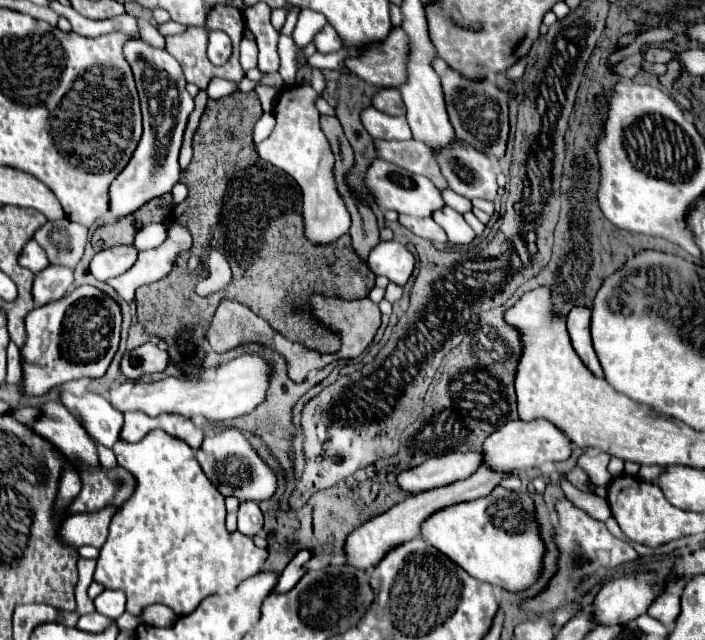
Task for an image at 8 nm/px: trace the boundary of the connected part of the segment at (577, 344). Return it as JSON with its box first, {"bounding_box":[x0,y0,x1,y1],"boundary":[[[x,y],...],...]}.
{"bounding_box":[568,308,604,378],"boundary":[[[574,308],[574,312],[570,312],[568,320],[568,334],[570,334],[570,342],[572,348],[576,350],[576,354],[580,356],[580,360],[586,364],[586,368],[598,376],[604,378],[602,366],[596,358],[596,352],[592,348],[592,338],[590,338],[590,308]]]}

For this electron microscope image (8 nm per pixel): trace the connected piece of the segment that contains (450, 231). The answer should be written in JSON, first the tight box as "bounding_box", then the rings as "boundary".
{"bounding_box":[434,206,476,246],"boundary":[[[444,206],[442,210],[438,210],[434,214],[434,220],[446,230],[448,238],[450,238],[450,244],[456,244],[456,246],[468,246],[474,242],[476,234],[474,230],[466,224],[464,216],[458,214],[456,210]]]}

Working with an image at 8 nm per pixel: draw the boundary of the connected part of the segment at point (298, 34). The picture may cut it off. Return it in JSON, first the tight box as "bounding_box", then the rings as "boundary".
{"bounding_box":[292,10,326,50],"boundary":[[[302,10],[300,16],[298,16],[298,24],[294,28],[294,34],[292,34],[296,48],[300,48],[300,50],[306,48],[324,24],[326,24],[326,16],[312,12],[312,10]]]}

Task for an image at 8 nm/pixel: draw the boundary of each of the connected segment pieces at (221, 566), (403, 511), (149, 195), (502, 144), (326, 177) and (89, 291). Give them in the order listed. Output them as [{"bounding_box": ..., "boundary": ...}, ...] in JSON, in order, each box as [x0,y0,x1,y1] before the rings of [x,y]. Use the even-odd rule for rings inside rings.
[{"bounding_box":[94,430,268,624],"boundary":[[[152,430],[134,444],[118,440],[112,450],[118,464],[136,476],[138,486],[132,498],[112,518],[110,536],[100,548],[94,580],[106,588],[122,590],[128,598],[126,610],[138,620],[138,624],[142,610],[150,604],[164,604],[178,616],[184,616],[194,612],[206,596],[232,592],[240,582],[260,572],[262,564],[268,558],[268,550],[254,546],[252,538],[246,538],[240,532],[226,530],[224,496],[206,480],[194,456],[194,450],[184,440],[162,430]]]},{"bounding_box":[346,464,514,570],"boundary":[[[484,464],[482,468],[478,468],[478,472],[474,472],[474,476],[466,478],[466,480],[458,480],[440,488],[432,488],[432,490],[424,490],[418,492],[414,496],[408,496],[404,502],[396,504],[394,508],[390,508],[388,512],[368,520],[364,526],[360,526],[358,530],[354,530],[348,540],[346,540],[346,556],[348,556],[348,564],[360,566],[370,570],[372,566],[378,564],[378,560],[382,560],[382,556],[386,554],[386,550],[402,544],[402,540],[412,540],[420,534],[420,524],[426,516],[434,514],[438,508],[446,508],[458,502],[468,502],[468,500],[476,500],[482,496],[488,496],[506,476],[510,476],[514,472],[500,472],[500,470],[492,470],[488,464]]]},{"bounding_box":[110,40,194,218],"boundary":[[[128,40],[122,48],[126,62],[130,64],[136,88],[140,94],[142,116],[144,116],[144,136],[130,158],[128,166],[118,174],[118,178],[110,186],[110,214],[120,218],[138,210],[148,200],[168,194],[172,186],[180,180],[178,152],[182,146],[182,134],[188,122],[190,112],[194,110],[194,98],[186,92],[186,80],[180,64],[166,50],[158,50],[144,40]],[[172,64],[172,76],[158,76],[158,68],[166,68]]]},{"bounding_box":[432,58,510,158],"boundary":[[[434,58],[432,62],[436,74],[442,82],[442,92],[446,100],[446,110],[450,116],[450,124],[460,140],[466,140],[478,152],[484,152],[490,158],[502,158],[506,154],[510,120],[508,120],[508,100],[510,90],[502,90],[488,80],[470,80],[462,76],[458,70],[450,68],[442,58]]]},{"bounding_box":[256,84,350,244],"boundary":[[[296,84],[292,88],[284,88],[280,92],[278,104],[274,108],[276,128],[270,138],[256,146],[262,160],[290,174],[304,196],[304,220],[306,220],[306,236],[316,244],[326,244],[330,240],[338,240],[350,228],[350,212],[338,192],[334,180],[334,154],[330,144],[320,130],[320,112],[316,110],[316,98],[320,94],[310,84]]]},{"bounding_box":[22,286,122,396],"boundary":[[[78,286],[72,294],[34,308],[26,316],[28,340],[22,354],[24,380],[22,390],[30,396],[42,396],[48,390],[62,386],[70,380],[90,376],[100,378],[106,374],[118,344],[122,330],[120,304],[106,292],[94,286]]]}]

